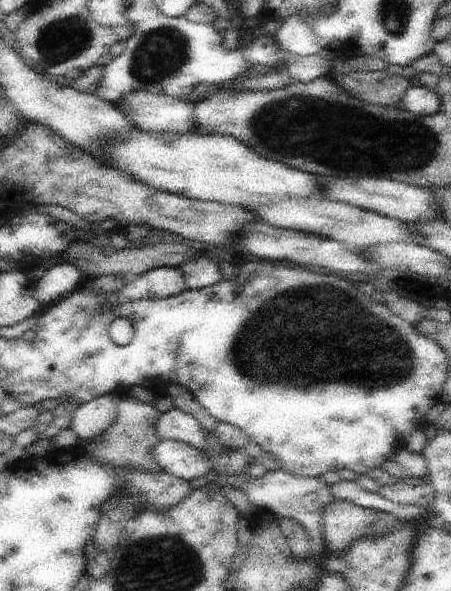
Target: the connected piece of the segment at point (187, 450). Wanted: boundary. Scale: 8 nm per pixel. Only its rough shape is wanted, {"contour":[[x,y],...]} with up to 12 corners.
{"contour":[[161,440],[153,457],[161,470],[188,482],[212,469],[207,453]]}

